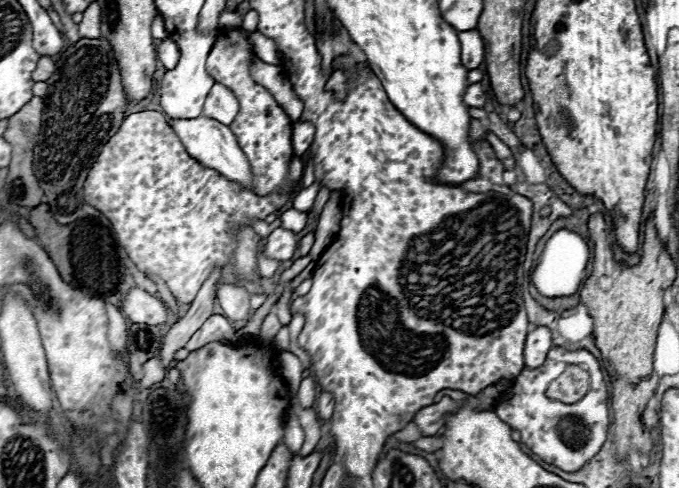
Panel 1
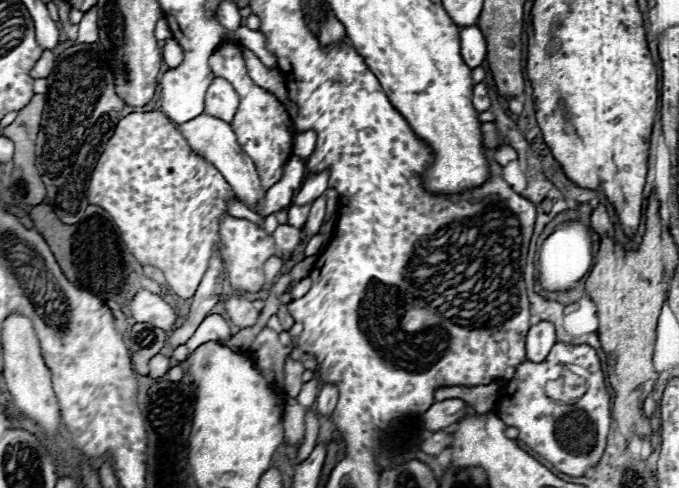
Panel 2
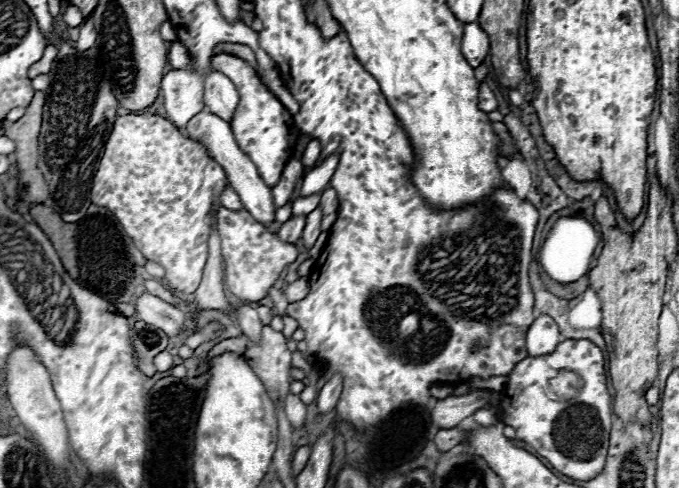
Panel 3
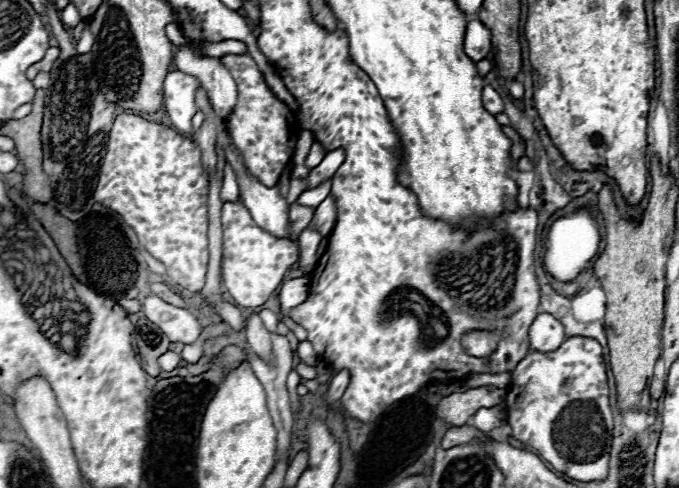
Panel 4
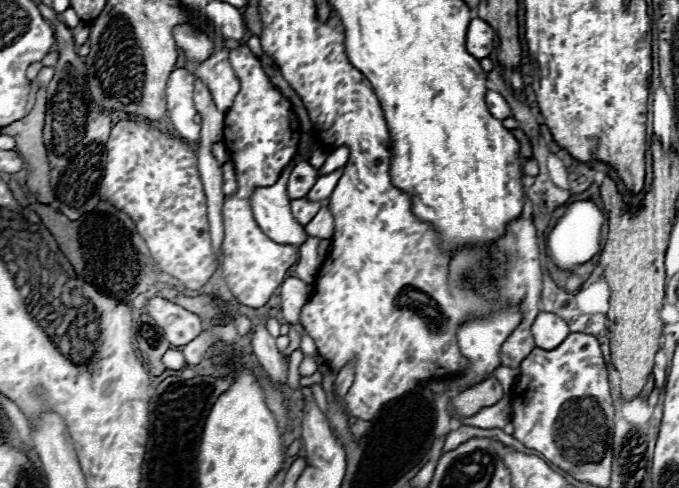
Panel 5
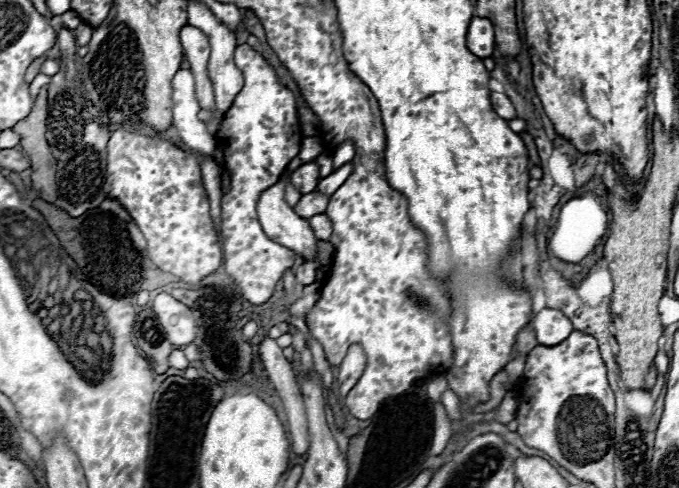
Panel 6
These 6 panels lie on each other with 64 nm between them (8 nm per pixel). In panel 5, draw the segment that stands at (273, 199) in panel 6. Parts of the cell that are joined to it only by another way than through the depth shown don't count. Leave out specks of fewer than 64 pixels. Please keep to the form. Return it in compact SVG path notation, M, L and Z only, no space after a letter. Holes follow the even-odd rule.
M288 166L274 186L254 188L250 196L250 208L262 232L280 244L300 246L306 238L304 226L300 226L292 212L290 200L286 196L286 182L292 166Z

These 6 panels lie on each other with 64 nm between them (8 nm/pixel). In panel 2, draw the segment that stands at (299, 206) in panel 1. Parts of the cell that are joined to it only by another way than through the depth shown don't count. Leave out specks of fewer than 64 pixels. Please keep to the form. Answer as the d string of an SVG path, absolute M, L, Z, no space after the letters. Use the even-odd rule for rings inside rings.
M328 172L312 174L312 176L302 184L302 188L298 190L298 194L294 196L294 204L296 204L296 206L312 204L326 188L328 188Z

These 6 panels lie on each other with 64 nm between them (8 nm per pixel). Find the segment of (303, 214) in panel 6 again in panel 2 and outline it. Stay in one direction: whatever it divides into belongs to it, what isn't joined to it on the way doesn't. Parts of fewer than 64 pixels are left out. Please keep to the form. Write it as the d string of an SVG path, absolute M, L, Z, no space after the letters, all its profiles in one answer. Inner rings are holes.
M280 224L274 232L272 232L272 238L274 238L274 246L276 246L276 254L282 256L282 258L288 258L296 246L300 244L300 228L294 228L294 226L288 226L288 224Z

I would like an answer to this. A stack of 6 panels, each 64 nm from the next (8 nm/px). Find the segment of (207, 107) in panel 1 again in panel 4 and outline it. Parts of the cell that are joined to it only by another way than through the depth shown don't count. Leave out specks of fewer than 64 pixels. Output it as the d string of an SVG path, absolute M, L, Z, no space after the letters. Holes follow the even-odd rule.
M180 46L174 52L174 64L178 66L178 70L196 76L200 84L204 84L212 110L226 120L232 108L236 106L238 94L236 82L228 74L228 70L220 64L220 58L202 58L194 54L190 48Z

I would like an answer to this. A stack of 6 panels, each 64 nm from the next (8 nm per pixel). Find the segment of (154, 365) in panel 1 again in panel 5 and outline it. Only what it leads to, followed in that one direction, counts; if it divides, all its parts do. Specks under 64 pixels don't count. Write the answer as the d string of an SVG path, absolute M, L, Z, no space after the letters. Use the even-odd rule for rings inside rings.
M168 350L162 358L162 364L166 366L166 370L182 370L186 366L186 360L180 350Z

